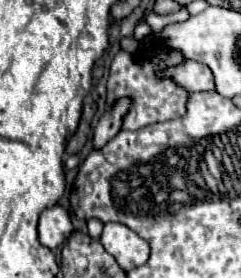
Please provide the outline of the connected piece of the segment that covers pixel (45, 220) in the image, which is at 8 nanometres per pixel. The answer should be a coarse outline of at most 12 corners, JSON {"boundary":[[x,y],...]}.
{"boundary":[[48,207],[40,215],[40,243],[56,249],[72,233],[70,213]]}

